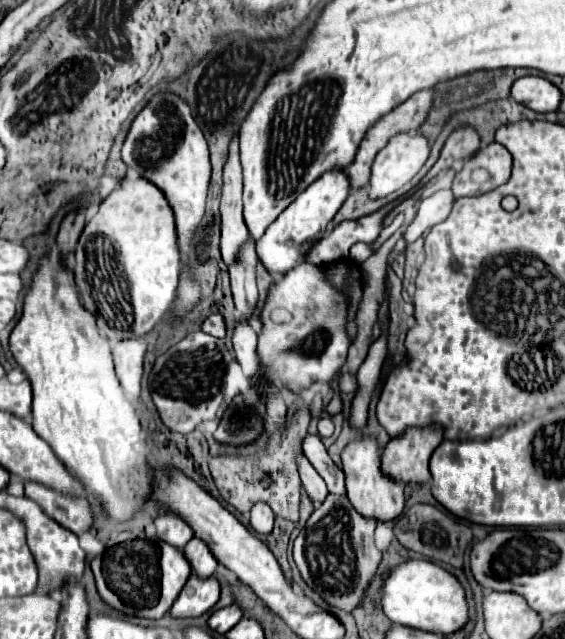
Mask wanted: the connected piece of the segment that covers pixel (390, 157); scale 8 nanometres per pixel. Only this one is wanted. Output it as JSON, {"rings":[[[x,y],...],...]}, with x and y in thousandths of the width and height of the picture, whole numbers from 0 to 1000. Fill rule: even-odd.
{"rings":[[[708,210],[687,222],[658,257],[651,310],[673,313],[719,291],[758,250],[761,228],[743,210]]]}

